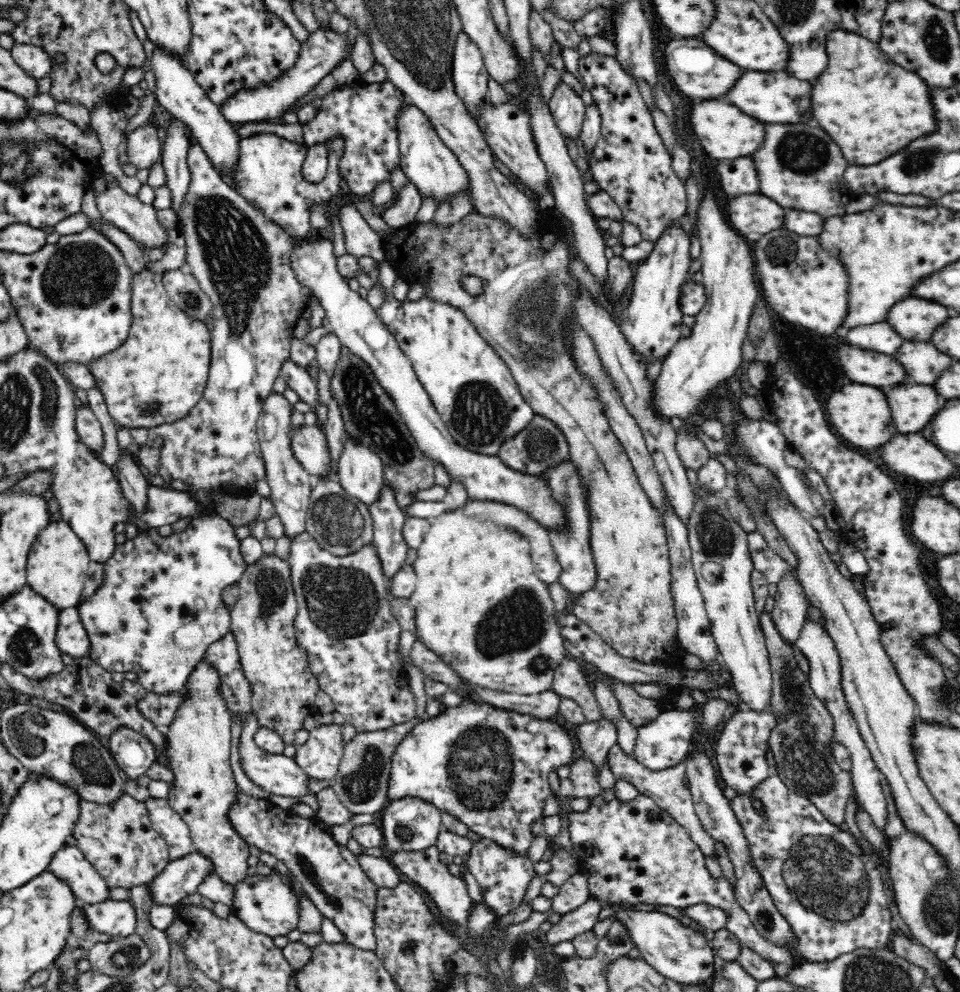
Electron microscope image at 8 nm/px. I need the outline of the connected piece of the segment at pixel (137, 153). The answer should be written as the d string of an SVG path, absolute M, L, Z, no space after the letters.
M146 125L136 128L127 138L128 162L137 169L148 169L161 162L162 142L158 138L158 127Z

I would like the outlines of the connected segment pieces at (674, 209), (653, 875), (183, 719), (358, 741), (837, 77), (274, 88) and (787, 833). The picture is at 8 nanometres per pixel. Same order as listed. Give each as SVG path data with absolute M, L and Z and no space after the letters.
M594 52L581 56L577 68L584 79L584 88L589 90L600 111L602 121L600 138L590 158L590 172L584 174L584 178L596 178L600 188L622 209L625 220L638 227L643 240L654 242L662 236L666 225L688 212L686 186L673 169L672 155L657 131L654 117L648 111L634 77L624 71L616 58Z
M639 793L635 800L628 804L623 804L616 799L612 802L604 802L600 796L593 799L588 812L570 812L568 830L570 830L572 843L580 844L584 848L582 856L586 865L584 871L588 870L586 874L588 874L589 890L595 898L606 903L664 904L664 906L675 906L679 909L702 903L712 905L726 913L724 929L736 935L741 944L760 953L762 958L771 963L780 962L790 967L798 966L797 959L789 950L762 937L753 925L750 915L738 904L730 884L724 880L724 890L722 890L722 880L714 880L710 872L706 870L705 854L698 844L693 841L688 831L678 824L666 810L656 805L654 800Z
M204 660L195 665L184 689L183 700L180 701L178 710L175 712L175 719L169 724L166 731L167 749L165 756L167 768L174 774L175 780L170 783L168 801L170 807L189 826L195 852L204 855L211 860L216 874L223 883L236 885L247 878L247 871L250 866L249 844L231 826L228 814L231 806L235 804L236 797L240 794L235 776L230 764L232 744L232 716L229 708L226 707L225 697L220 691L221 680L218 679L218 671Z
M410 722L395 726L392 730L357 733L350 743L345 744L344 755L336 774L330 782L342 805L353 816L358 814L376 814L384 810L391 776L391 759L402 738L410 730Z
M843 27L836 28L836 30L832 30L832 32L826 34L826 42L824 42L824 44L826 46L826 52L828 52L828 68L818 76L818 80L816 80L816 84L814 84L814 96L812 96L814 108L812 108L812 114L814 114L814 118L820 122L820 126L826 128L826 132L830 132L832 140L842 148L842 154L846 156L849 165L878 164L878 162L882 162L884 158L892 156L894 152L902 150L902 148L904 148L906 144L910 144L912 140L920 138L922 134L928 135L930 132L934 132L934 128L936 127L936 115L934 114L934 116L932 116L933 103L930 104L929 86L919 74L904 70L903 66L898 66L898 63L895 63L886 52L880 49L877 42L864 38L864 36L856 31L848 31Z
M318 29L316 32L309 33L308 38L300 44L300 55L288 71L278 76L268 86L238 91L236 95L230 96L220 104L220 112L228 122L242 126L248 122L268 122L272 118L281 118L325 76L328 76L346 54L346 36L331 30Z
M779 776L768 777L751 791L751 796L762 802L762 811L756 811L753 801L747 796L736 796L729 802L748 841L748 859L762 878L763 886L778 912L790 923L794 939L792 951L806 961L822 962L858 949L888 946L893 929L884 880L872 856L864 853L852 833L844 832L838 825L826 820L809 799L788 789Z

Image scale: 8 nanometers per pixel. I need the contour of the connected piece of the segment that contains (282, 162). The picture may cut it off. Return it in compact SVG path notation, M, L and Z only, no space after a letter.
M256 133L242 138L239 160L234 168L222 177L231 183L241 196L256 206L271 221L278 224L290 236L307 238L314 234L310 222L310 211L314 205L326 203L340 190L340 165L344 142L342 138L330 139L326 144L327 173L317 182L304 178L302 165L307 157L306 143L288 141L276 134Z

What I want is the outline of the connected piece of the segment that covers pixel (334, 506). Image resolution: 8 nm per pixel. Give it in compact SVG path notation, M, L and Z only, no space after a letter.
M319 478L315 481L306 512L306 531L324 550L339 557L356 553L361 547L371 544L372 526L369 506L346 493L338 480Z

